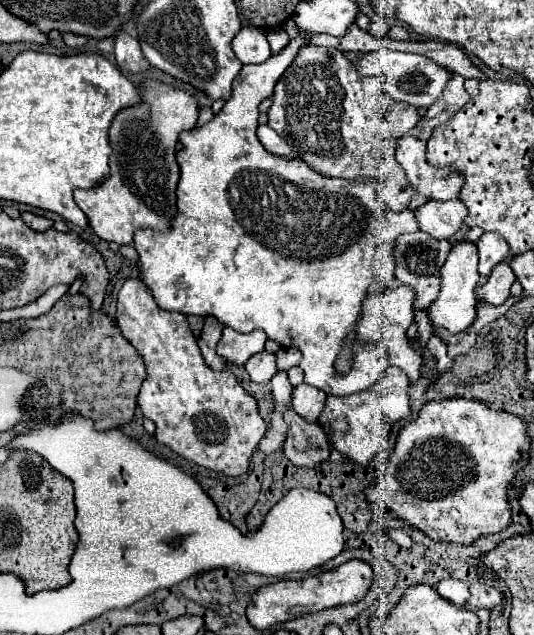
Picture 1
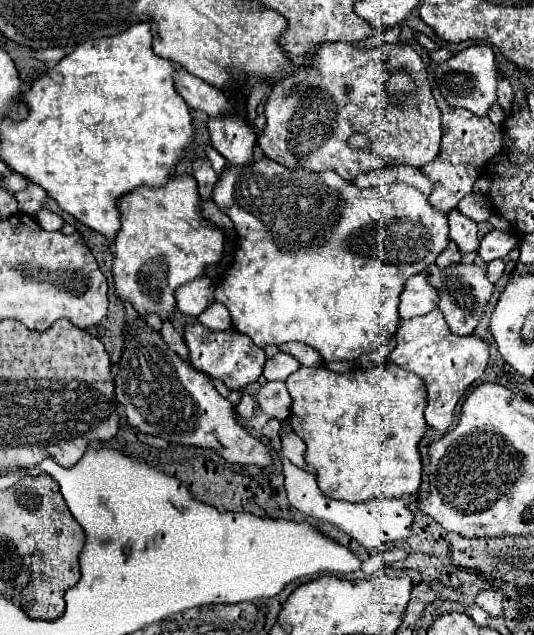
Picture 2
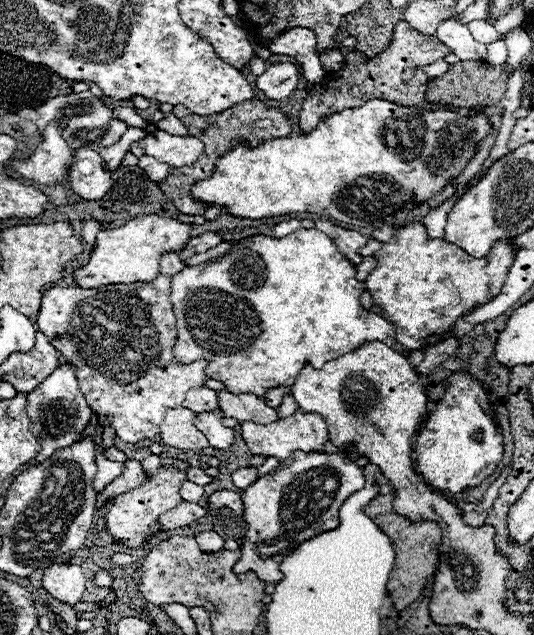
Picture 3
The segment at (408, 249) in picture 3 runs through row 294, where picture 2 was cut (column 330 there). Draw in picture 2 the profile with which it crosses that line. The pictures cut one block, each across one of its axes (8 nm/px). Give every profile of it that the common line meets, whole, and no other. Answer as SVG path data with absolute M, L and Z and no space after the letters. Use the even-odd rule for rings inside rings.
M392 362L372 370L336 374L320 368L298 368L286 380L292 396L292 430L306 442L304 460L316 470L326 496L364 502L374 496L398 498L420 488L418 442L426 432L426 386L422 378Z

